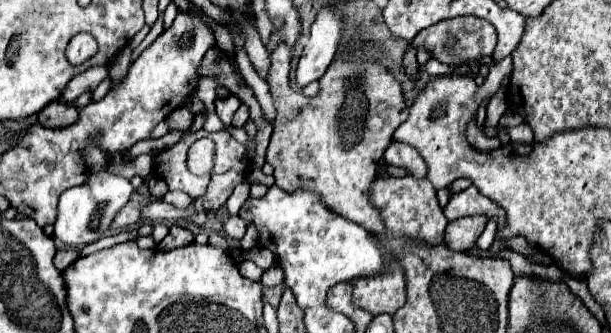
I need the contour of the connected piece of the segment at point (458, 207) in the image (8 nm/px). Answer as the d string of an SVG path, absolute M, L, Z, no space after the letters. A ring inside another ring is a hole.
M470 186L468 190L464 190L464 192L456 194L454 198L450 198L448 206L444 208L444 214L446 214L448 220L456 220L456 218L462 218L462 216L482 214L488 220L494 218L498 228L506 226L506 212L496 202L492 202L486 196L482 196L476 186Z

